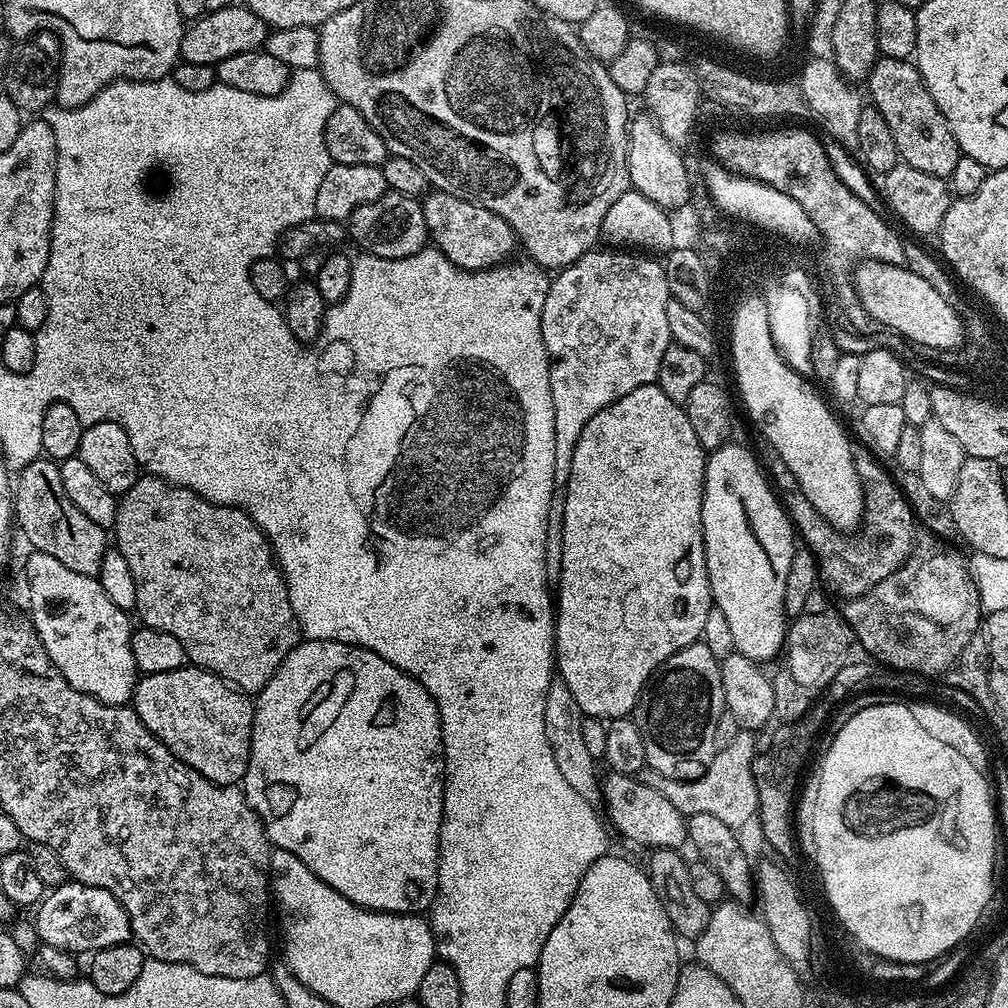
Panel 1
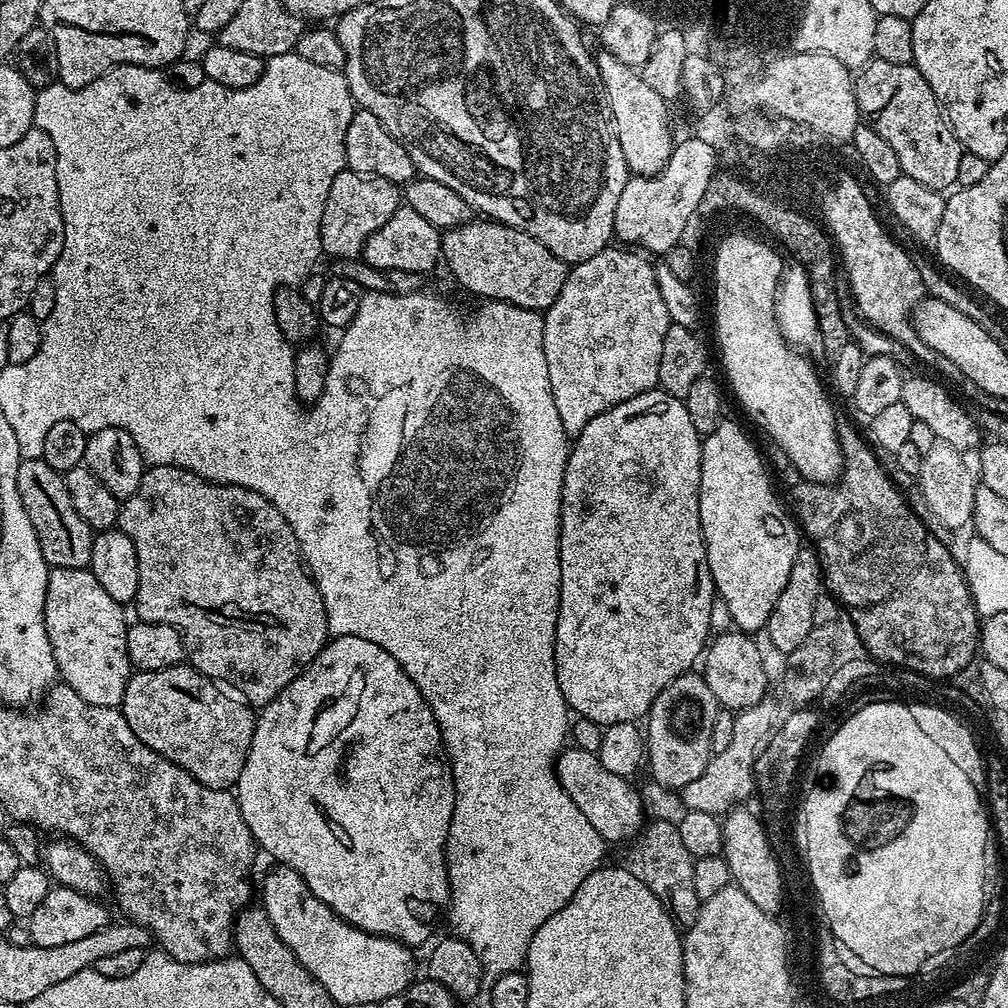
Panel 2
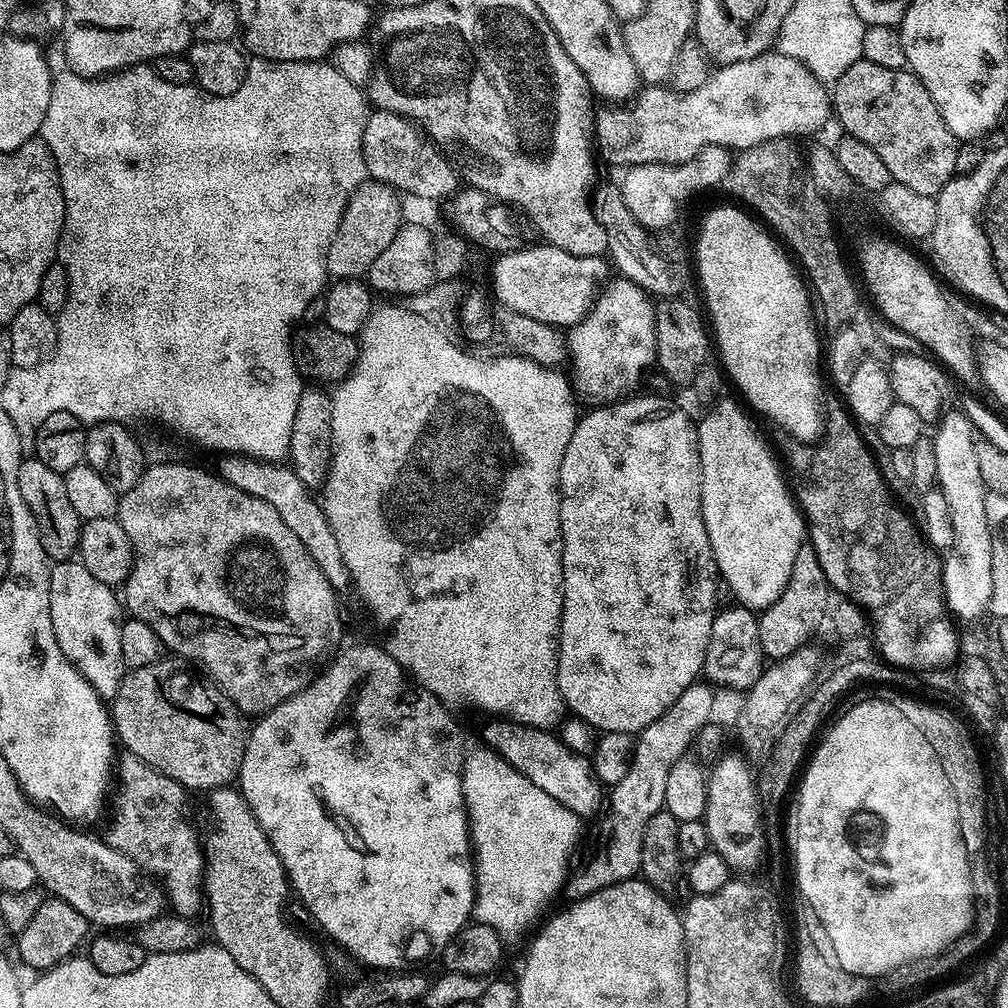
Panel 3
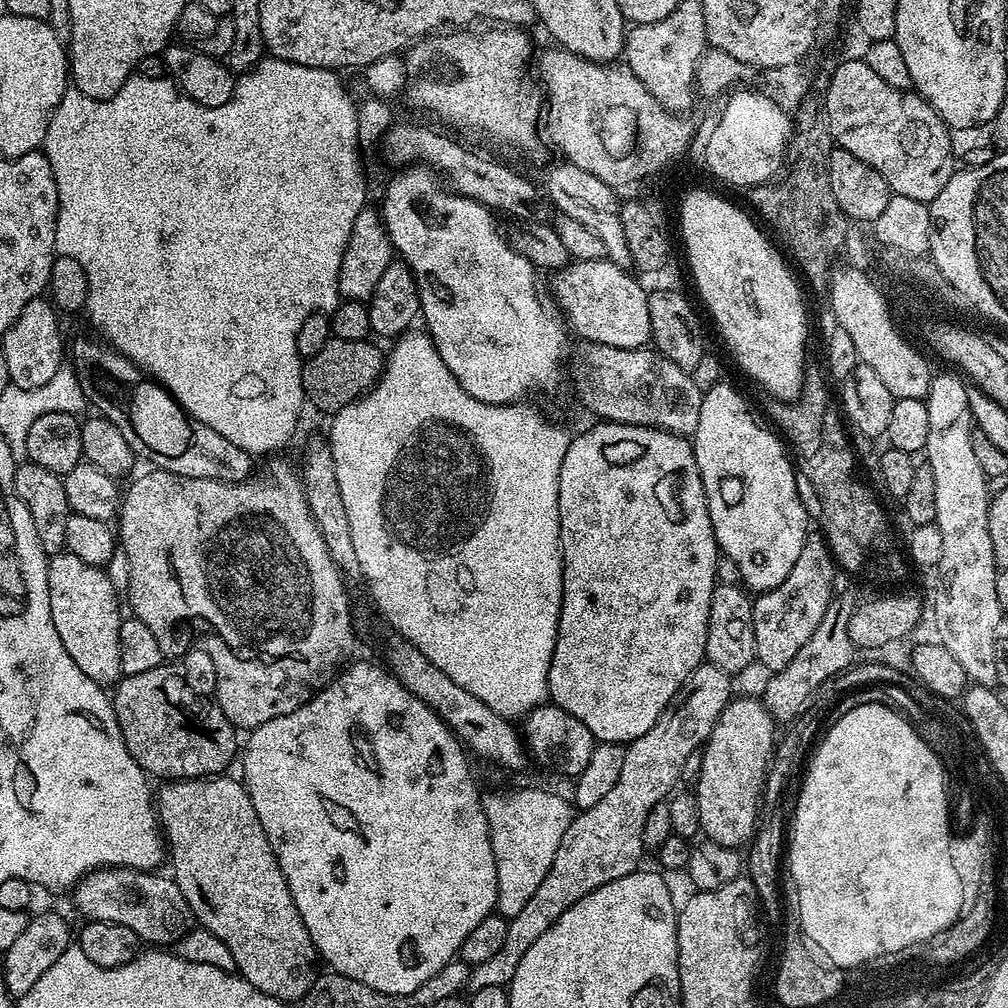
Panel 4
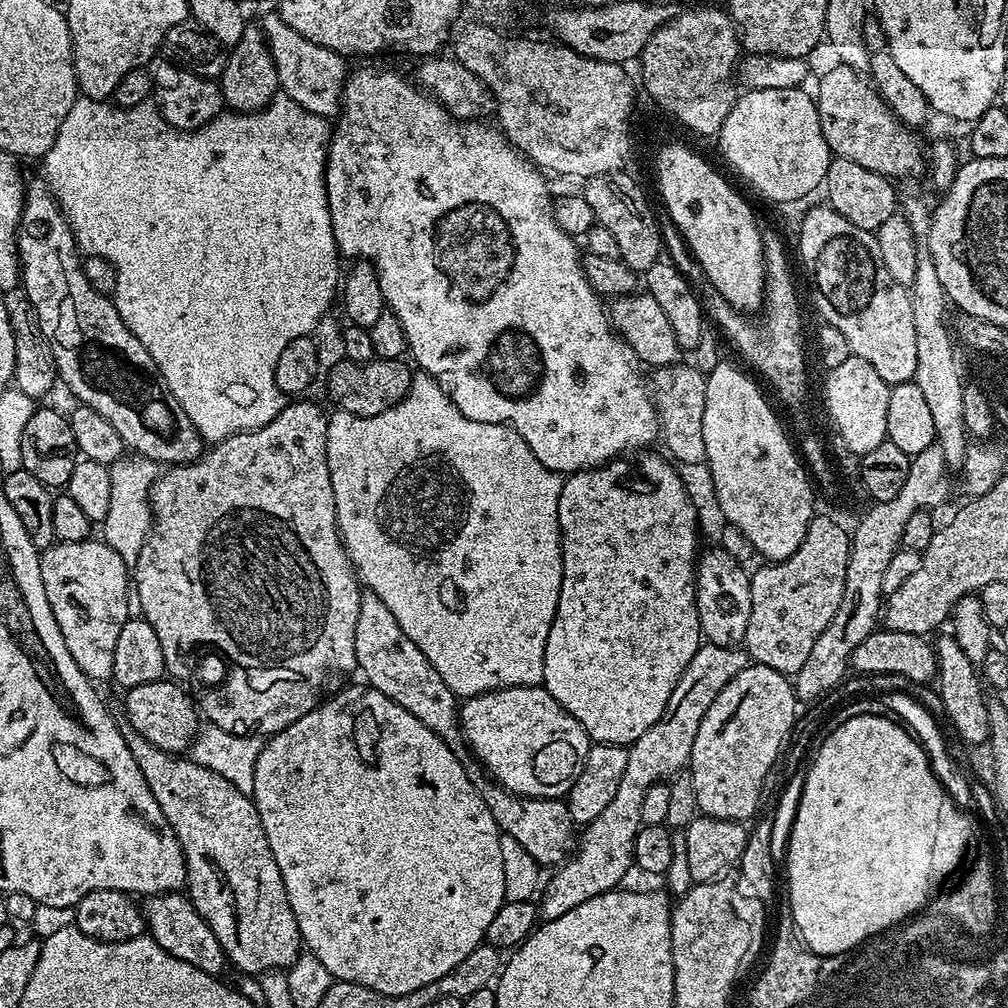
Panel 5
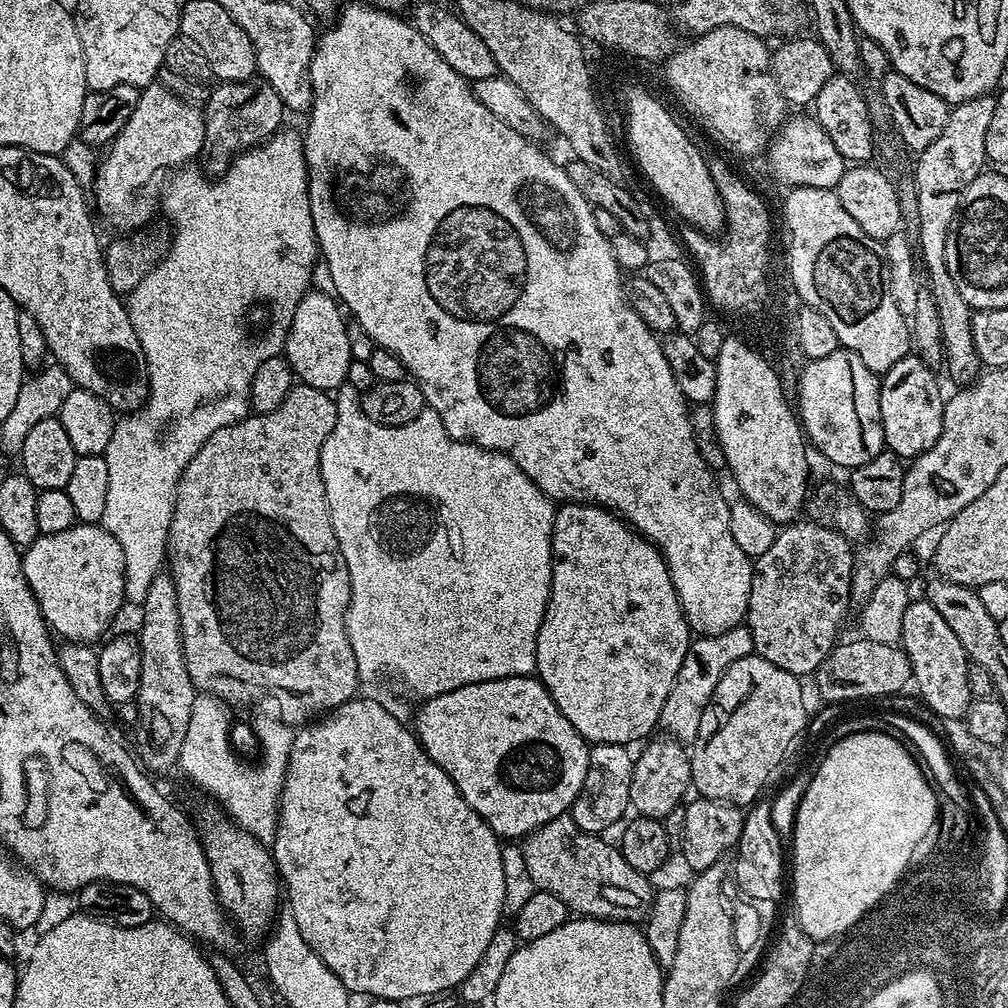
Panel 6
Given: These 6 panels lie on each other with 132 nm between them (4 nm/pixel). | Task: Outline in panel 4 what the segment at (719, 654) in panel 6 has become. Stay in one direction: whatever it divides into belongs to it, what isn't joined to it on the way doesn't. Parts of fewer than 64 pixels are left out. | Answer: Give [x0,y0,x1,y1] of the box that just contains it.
[467,662,733,992]

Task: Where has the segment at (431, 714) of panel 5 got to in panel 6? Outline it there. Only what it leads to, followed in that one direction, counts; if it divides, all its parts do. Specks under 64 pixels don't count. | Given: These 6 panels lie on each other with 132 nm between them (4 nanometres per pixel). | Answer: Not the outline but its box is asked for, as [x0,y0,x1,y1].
[523,815,654,921]

